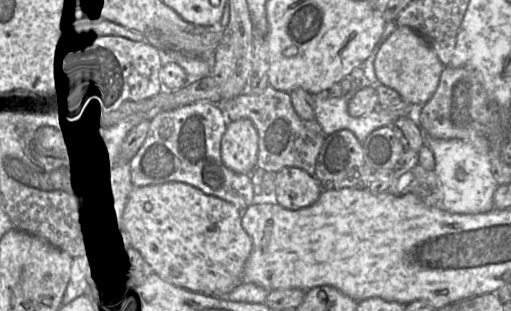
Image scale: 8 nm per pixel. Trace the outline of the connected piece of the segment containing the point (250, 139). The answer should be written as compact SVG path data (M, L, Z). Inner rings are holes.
M249 120L229 122L221 139L223 164L235 173L251 174L256 168L258 134Z

